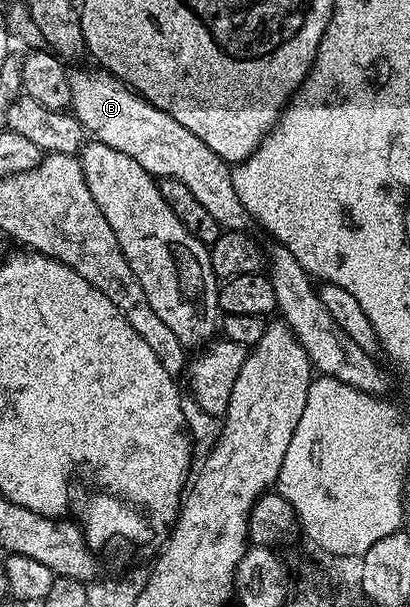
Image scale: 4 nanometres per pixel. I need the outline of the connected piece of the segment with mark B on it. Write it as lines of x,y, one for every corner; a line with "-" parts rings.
93,68
69,72
69,108
87,134
108,147
116,147
116,151
124,151
128,159
136,159
136,163
155,179
180,179
223,230
249,230
252,222
244,203
240,203
240,195
236,195
236,187
232,187
231,166
222,161
208,143
196,139
188,127
176,123
172,115
139,97
120,78
101,68

